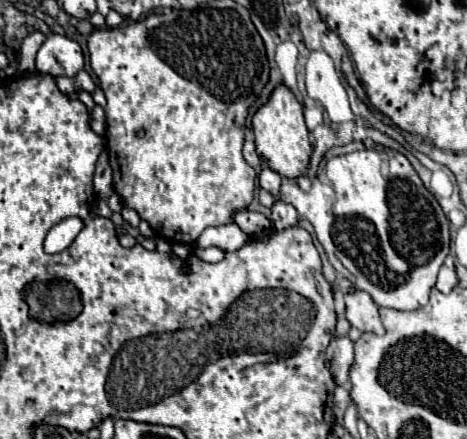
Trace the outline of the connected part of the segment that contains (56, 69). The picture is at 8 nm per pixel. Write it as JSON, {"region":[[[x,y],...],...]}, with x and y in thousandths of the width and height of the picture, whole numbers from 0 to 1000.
{"region":[[[109,75],[84,107],[75,144],[84,166],[156,175],[165,162],[178,157],[182,141],[178,114],[165,93],[139,80]]]}

